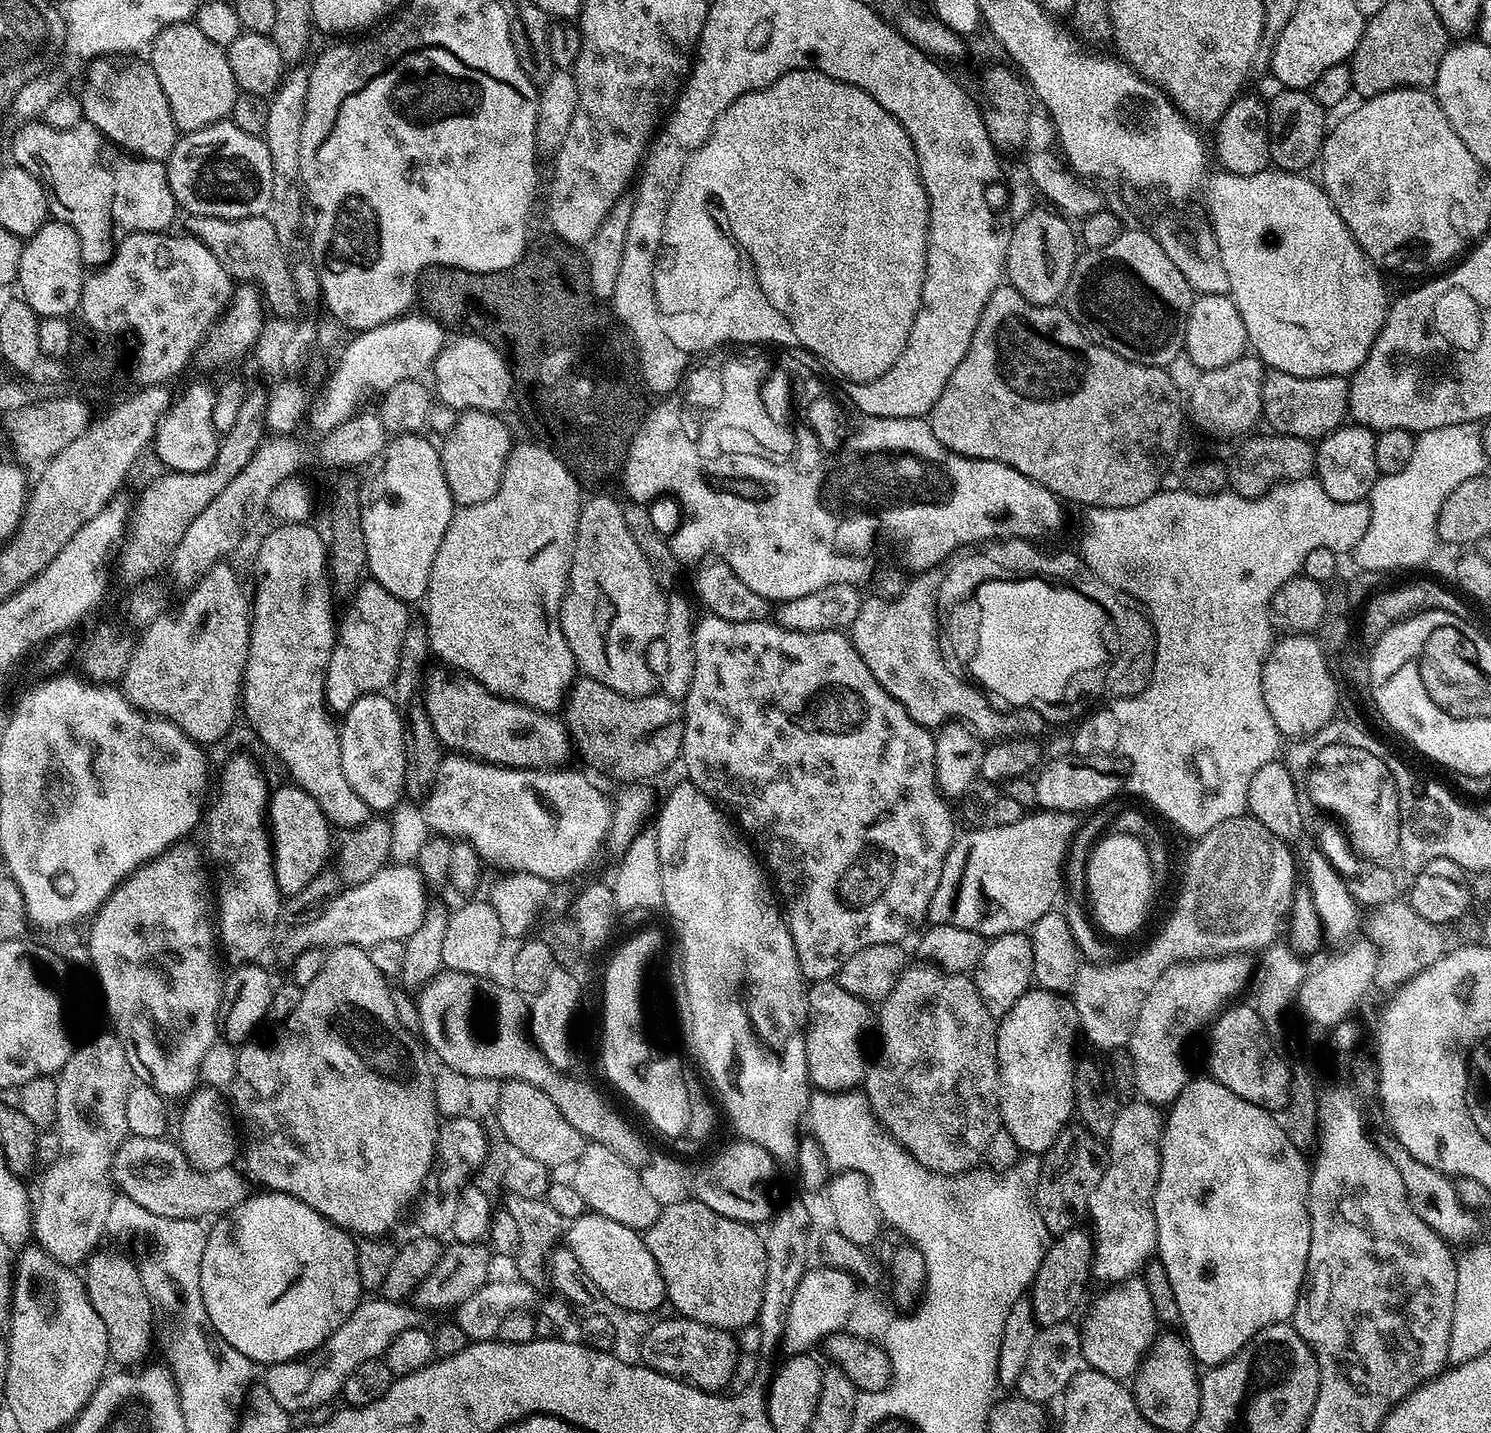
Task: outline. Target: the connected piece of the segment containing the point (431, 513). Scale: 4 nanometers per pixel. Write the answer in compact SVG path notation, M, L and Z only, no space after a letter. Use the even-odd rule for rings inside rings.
M424 434L393 435L367 469L368 477L363 477L360 485L362 534L366 538L368 559L367 575L390 590L394 598L405 602L423 601L427 597L430 570L454 511L450 486L447 485L446 474L443 472L441 449L436 444L432 445L426 437Z

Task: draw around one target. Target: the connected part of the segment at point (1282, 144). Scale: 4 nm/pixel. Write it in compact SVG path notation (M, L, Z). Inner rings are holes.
M1284 88L1276 97L1271 98L1268 104L1268 134L1269 134L1269 158L1281 172L1307 173L1308 167L1315 165L1320 159L1320 148L1324 144L1326 135L1326 123L1324 124L1326 109L1312 97L1311 91L1299 88Z

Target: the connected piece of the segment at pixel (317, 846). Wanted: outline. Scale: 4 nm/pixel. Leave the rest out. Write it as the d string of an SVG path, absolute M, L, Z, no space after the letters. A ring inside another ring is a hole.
M291 782L285 784L285 788L280 788L277 792L275 789L269 795L266 820L270 825L274 878L278 882L281 893L289 897L298 894L298 890L303 890L318 873L325 869L324 862L327 858L329 861L330 853L334 848L334 840L332 844L333 829L322 814L318 802L314 802L314 798L306 794L306 790L297 788Z

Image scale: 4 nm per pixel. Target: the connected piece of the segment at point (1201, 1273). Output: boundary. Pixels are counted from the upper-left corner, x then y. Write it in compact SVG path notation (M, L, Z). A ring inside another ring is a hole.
M1211 1078L1189 1079L1187 1086L1176 1095L1166 1112L1160 1138L1160 1177L1156 1192L1152 1195L1152 1209L1156 1215L1156 1252L1158 1261L1169 1276L1174 1299L1178 1304L1182 1335L1188 1342L1188 1349L1192 1351L1193 1360L1200 1366L1224 1364L1235 1352L1242 1350L1242 1346L1246 1346L1246 1342L1250 1342L1250 1338L1258 1334L1258 1330L1287 1321L1296 1309L1296 1303L1306 1284L1312 1221L1308 1216L1310 1164L1307 1159L1304 1161L1305 1153L1294 1147L1284 1133L1283 1123L1272 1116L1275 1115L1271 1111L1238 1098L1225 1084Z

